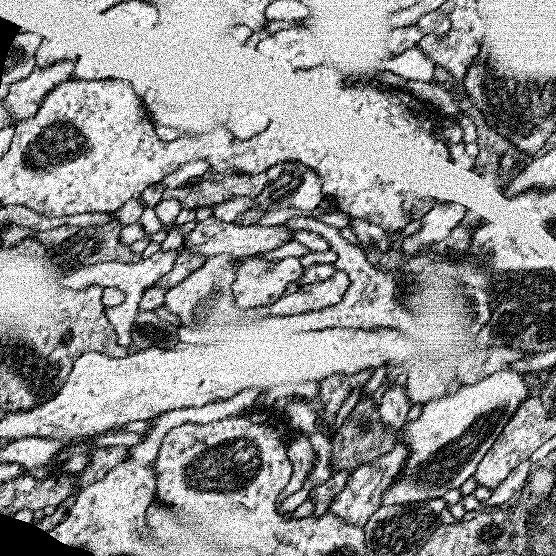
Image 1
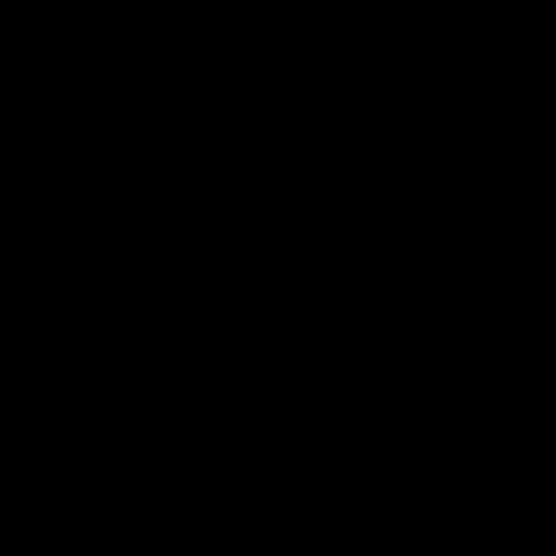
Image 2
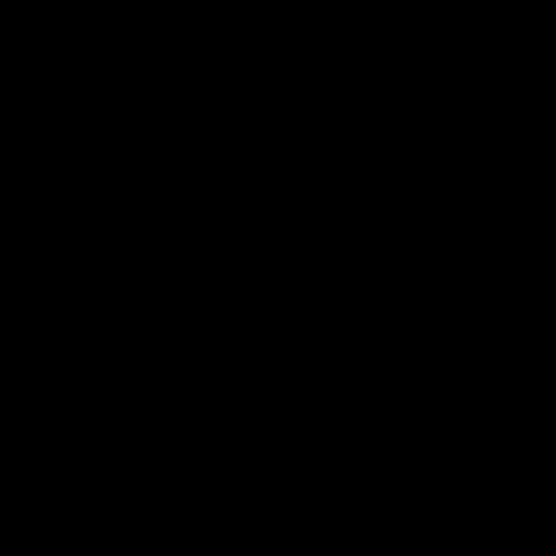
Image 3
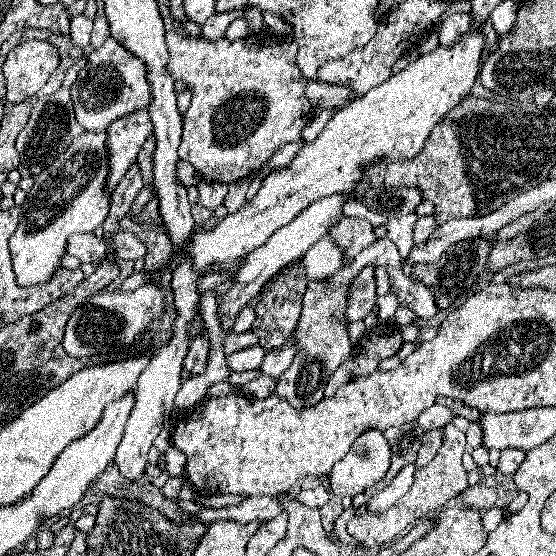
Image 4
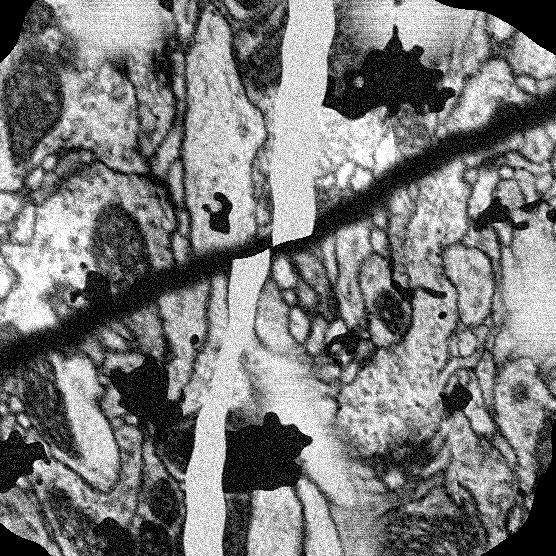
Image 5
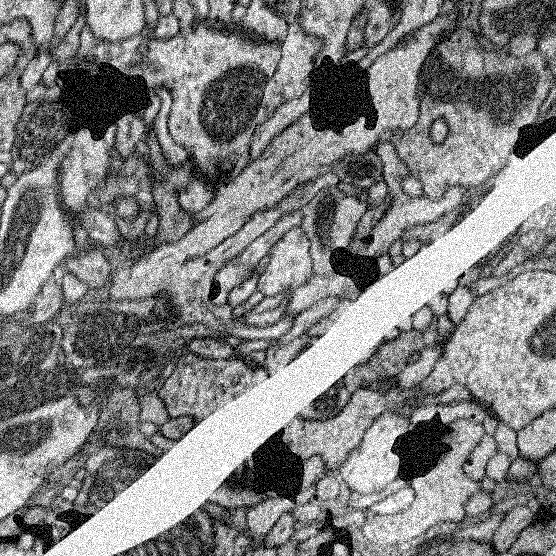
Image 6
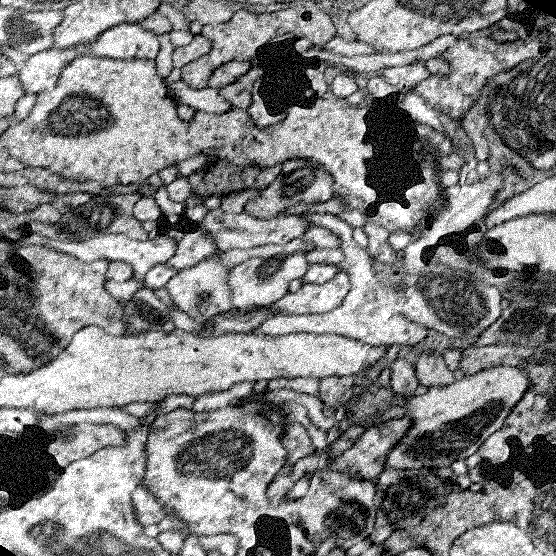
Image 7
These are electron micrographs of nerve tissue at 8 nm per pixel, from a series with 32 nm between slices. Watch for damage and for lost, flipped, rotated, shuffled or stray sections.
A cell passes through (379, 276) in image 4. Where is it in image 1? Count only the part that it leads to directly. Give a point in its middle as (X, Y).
(173, 239)

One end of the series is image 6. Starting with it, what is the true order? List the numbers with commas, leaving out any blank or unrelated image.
6, 1, 7, 5, 4

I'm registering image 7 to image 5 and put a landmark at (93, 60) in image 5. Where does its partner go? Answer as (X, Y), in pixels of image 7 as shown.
(49, 506)

